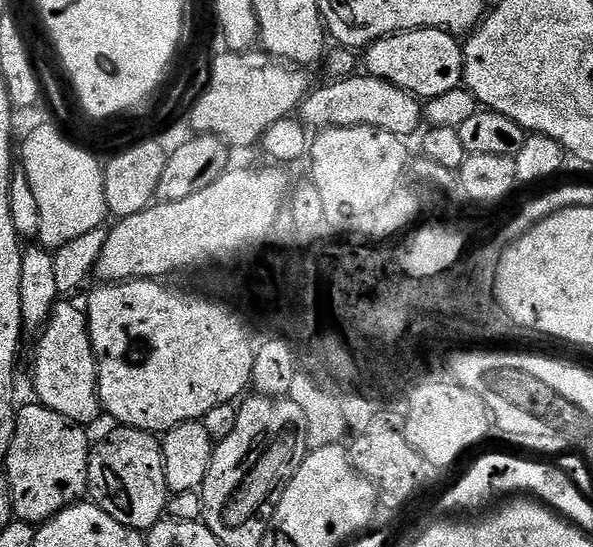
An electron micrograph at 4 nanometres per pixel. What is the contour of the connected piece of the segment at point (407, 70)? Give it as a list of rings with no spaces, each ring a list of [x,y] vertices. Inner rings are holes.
[[[410,29],[406,33],[384,37],[363,50],[362,65],[369,74],[389,81],[419,99],[446,95],[446,91],[461,88],[464,79],[464,51],[461,42],[446,31],[437,29]]]

